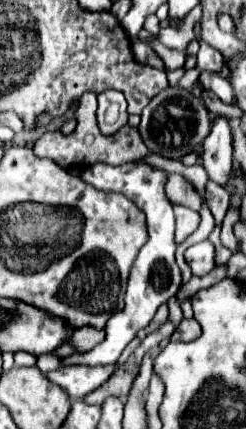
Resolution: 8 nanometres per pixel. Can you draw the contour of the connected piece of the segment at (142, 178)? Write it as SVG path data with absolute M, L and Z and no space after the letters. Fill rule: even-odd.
M99 162L97 166L89 166L83 172L83 180L89 182L91 186L95 186L97 190L123 194L125 198L129 198L135 206L139 206L145 212L149 240L139 250L139 256L131 268L127 296L125 296L125 308L121 312L113 314L113 318L109 318L109 322L105 326L105 332L107 332L105 340L85 354L73 354L71 356L73 364L91 364L91 366L115 364L117 358L121 356L121 352L125 350L125 346L137 336L137 332L153 320L157 308L161 304L165 304L181 286L181 272L175 262L175 240L173 240L175 216L173 216L173 206L167 200L165 188L163 188L165 176L167 176L165 172L145 166L145 164L105 166L103 162Z

